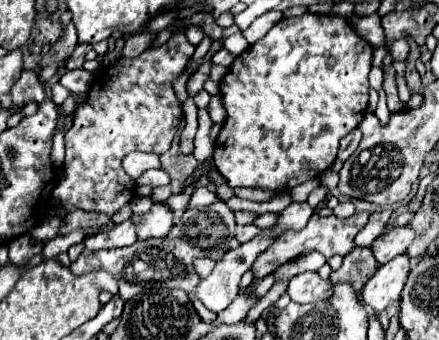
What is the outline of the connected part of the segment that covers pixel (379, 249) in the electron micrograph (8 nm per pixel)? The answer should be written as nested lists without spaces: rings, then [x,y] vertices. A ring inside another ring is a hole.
[[[405,225],[405,227],[395,227],[393,231],[381,235],[381,237],[373,243],[373,247],[371,247],[377,263],[383,265],[383,263],[391,261],[393,257],[397,257],[399,253],[405,253],[413,239],[415,239],[415,231],[413,231],[409,225]]]

